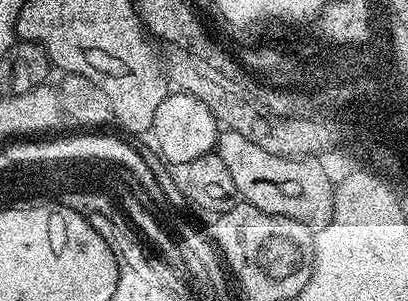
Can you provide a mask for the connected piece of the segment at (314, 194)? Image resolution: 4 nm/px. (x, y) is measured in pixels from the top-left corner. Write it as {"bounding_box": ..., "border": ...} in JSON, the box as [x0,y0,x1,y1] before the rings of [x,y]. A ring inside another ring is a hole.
{"bounding_box":[217,150,334,230],"border":[[[217,150],[221,162],[229,170],[233,177],[233,183],[237,185],[240,197],[246,203],[252,204],[257,210],[265,210],[265,214],[277,214],[285,220],[296,220],[307,225],[312,230],[322,230],[334,218],[334,185],[333,180],[319,173],[319,168],[307,168],[304,164],[297,166],[283,166],[281,178],[271,182],[259,182],[263,178],[257,178],[259,158],[261,154],[255,150]],[[295,186],[299,186],[299,192],[295,194]]]}

